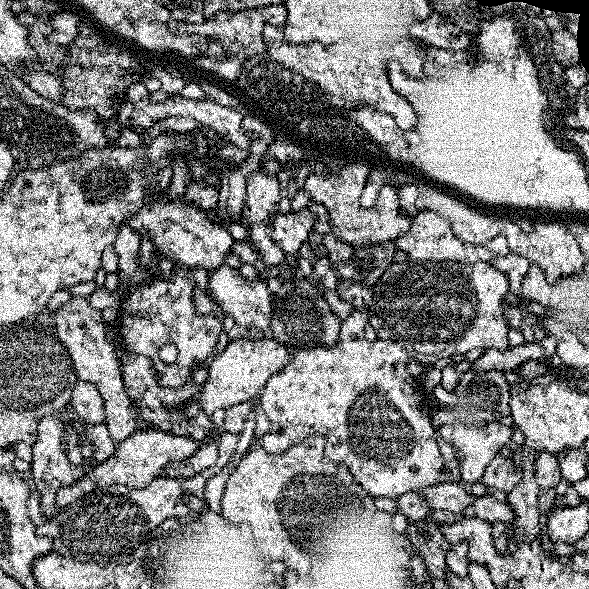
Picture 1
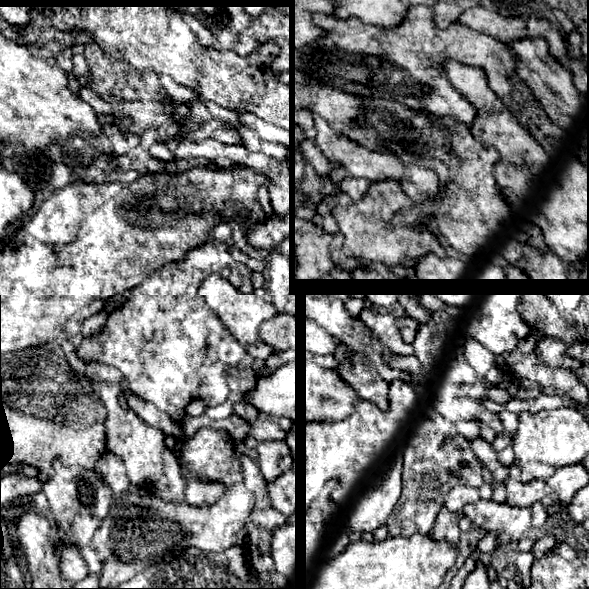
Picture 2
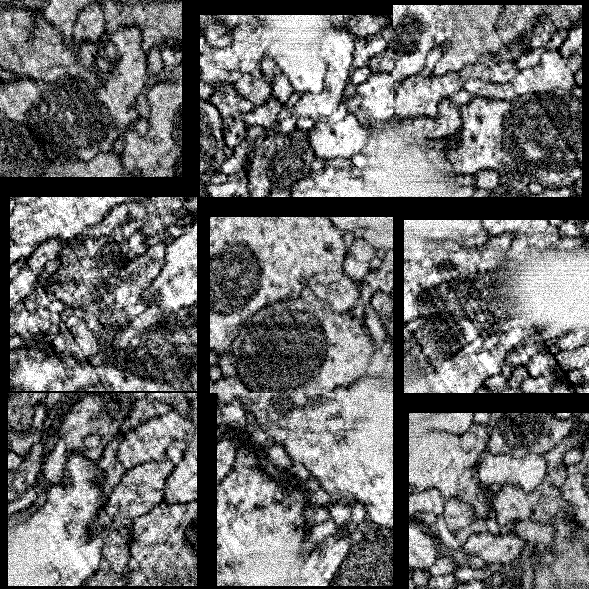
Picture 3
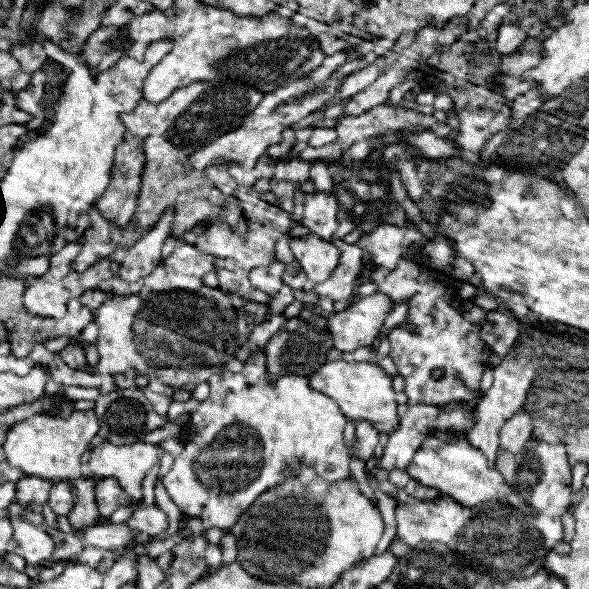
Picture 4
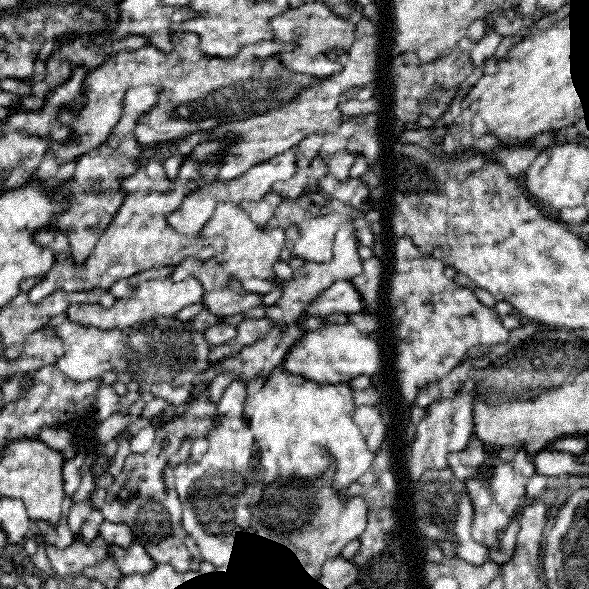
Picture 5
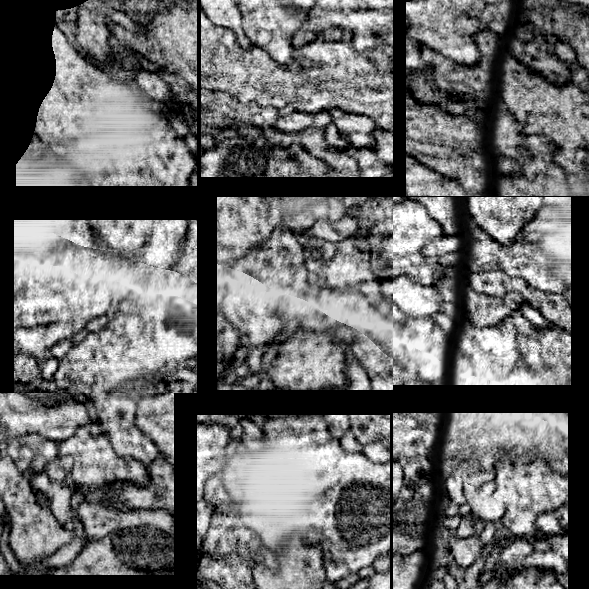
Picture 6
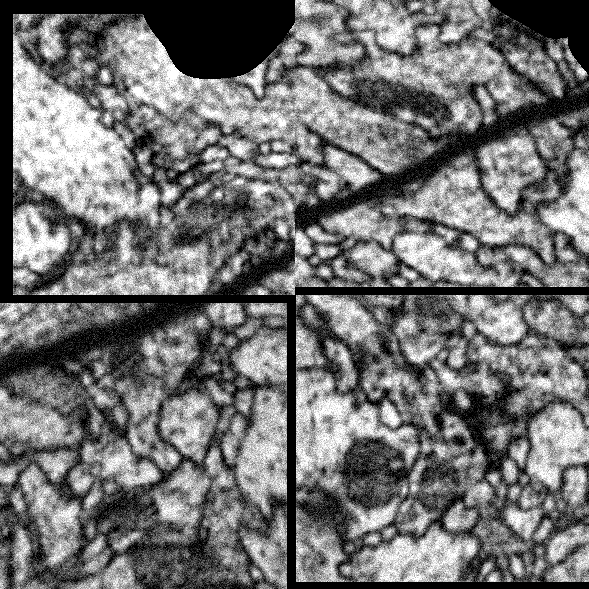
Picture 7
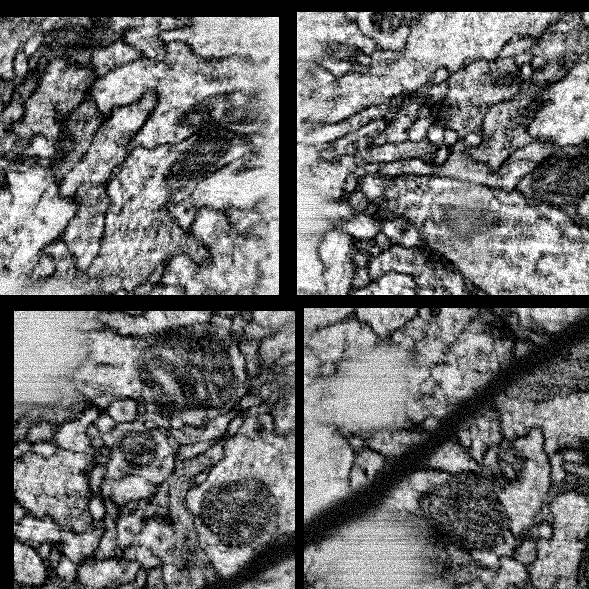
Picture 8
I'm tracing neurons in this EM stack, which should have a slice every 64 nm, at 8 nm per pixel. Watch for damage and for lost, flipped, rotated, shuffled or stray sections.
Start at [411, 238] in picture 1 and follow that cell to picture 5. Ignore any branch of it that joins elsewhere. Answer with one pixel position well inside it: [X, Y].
[158, 297]

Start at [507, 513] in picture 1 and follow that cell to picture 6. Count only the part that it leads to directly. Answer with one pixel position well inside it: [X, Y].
[464, 551]

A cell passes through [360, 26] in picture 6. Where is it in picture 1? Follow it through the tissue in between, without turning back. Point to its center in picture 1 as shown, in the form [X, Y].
[242, 34]

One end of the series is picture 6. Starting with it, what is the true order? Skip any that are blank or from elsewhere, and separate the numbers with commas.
6, 7, 5, 2, 8, 3, 4, 1

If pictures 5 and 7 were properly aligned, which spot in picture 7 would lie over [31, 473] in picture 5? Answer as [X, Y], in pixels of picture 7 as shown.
[554, 435]

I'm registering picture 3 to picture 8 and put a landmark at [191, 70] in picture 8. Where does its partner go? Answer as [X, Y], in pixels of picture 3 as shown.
[409, 258]

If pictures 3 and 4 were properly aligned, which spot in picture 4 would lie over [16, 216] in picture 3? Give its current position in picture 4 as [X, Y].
[385, 12]

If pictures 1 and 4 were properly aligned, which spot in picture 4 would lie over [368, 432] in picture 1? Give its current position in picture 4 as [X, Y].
[241, 457]

